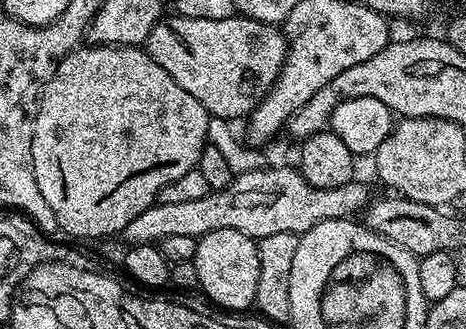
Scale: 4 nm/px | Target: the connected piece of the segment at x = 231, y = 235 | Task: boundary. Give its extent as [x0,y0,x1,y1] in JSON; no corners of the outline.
[192,230,259,313]

